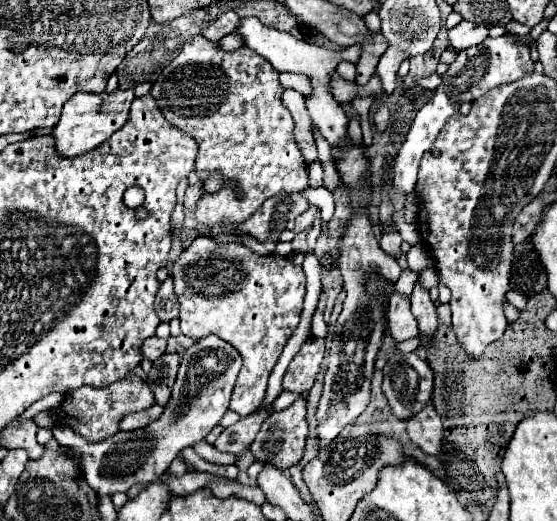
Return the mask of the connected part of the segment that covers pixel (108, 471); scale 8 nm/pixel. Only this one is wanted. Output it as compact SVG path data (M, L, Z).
M209 335L197 343L193 343L185 355L183 355L183 361L181 361L181 367L179 367L179 373L177 373L177 381L173 385L173 393L171 393L171 399L169 403L165 405L163 409L163 415L149 423L149 427L143 427L143 429L137 429L137 431L119 431L117 435L101 441L101 443L87 443L83 437L79 437L77 433L73 433L71 429L65 429L65 427L53 427L53 435L57 439L57 443L61 445L69 445L69 447L75 447L81 451L83 455L83 475L85 475L85 481L99 493L99 495L113 495L117 491L127 491L131 485L135 483L149 483L149 481L155 481L161 473L165 473L171 465L171 461L185 449L185 447L191 447L193 443L197 441L203 441L207 437L207 433L219 425L219 421L223 419L223 415L227 413L229 409L229 399L231 399L231 391L233 391L233 385L235 385L235 379L239 375L239 369L241 369L241 355L237 353L235 347L231 347L227 341L215 337L215 335Z

